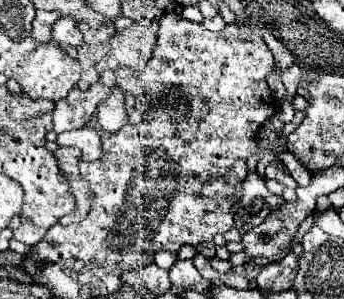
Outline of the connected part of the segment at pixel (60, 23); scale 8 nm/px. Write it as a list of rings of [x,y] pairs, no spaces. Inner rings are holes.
[[[62,16],[52,26],[52,42],[58,44],[70,44],[78,48],[82,44],[82,32],[78,30],[78,23],[85,20],[74,20],[72,16]]]

